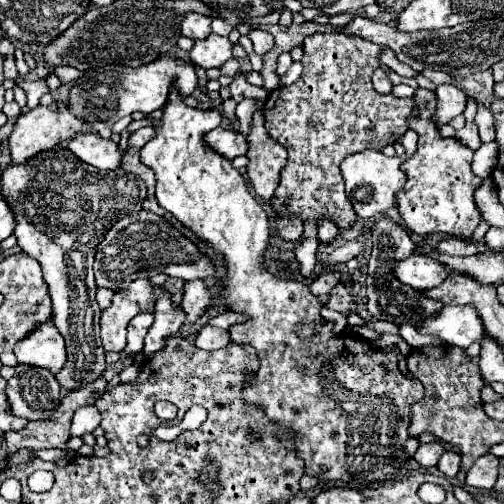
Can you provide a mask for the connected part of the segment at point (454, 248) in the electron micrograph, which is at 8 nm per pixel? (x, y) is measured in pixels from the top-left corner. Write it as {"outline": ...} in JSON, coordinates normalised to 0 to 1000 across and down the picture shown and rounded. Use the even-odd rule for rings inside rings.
{"outline":[[[881,472],[865,484],[865,496],[873,504],[921,504],[921,508],[937,508],[948,504],[948,492],[940,480],[933,476],[917,476],[917,472]]]}

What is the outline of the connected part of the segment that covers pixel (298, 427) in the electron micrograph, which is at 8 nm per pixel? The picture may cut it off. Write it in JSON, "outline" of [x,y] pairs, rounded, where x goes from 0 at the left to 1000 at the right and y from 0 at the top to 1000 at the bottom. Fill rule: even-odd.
{"outline":[[[341,179],[325,210],[321,246],[313,250],[313,266],[306,270],[310,278],[302,274],[282,290],[278,313],[310,345],[313,405],[444,512],[448,552],[429,560],[437,587],[452,615],[492,627],[488,639],[456,647],[460,679],[476,687],[496,683],[516,714],[516,730],[508,734],[508,742],[484,738],[484,794],[488,802],[512,806],[536,837],[567,849],[579,861],[587,905],[603,913],[607,940],[627,944],[635,956],[690,960],[698,956],[694,944],[718,944],[718,964],[738,956],[766,956],[790,944],[813,913],[810,897],[802,893],[802,881],[810,873],[813,817],[817,806],[841,790],[841,770],[829,754],[817,754],[794,738],[794,694],[786,687],[778,687],[778,694],[754,694],[730,675],[702,663],[663,663],[663,639],[635,627],[639,611],[667,615],[679,627],[710,619],[710,603],[683,560],[671,560],[655,575],[651,599],[639,603],[603,560],[583,556],[579,548],[536,544],[524,532],[528,496],[536,492],[532,429],[492,381],[480,345],[456,329],[456,317],[417,298],[401,278],[405,262],[437,250],[437,242],[440,226],[433,218],[405,222],[393,214],[373,214],[361,202],[361,190]]]}

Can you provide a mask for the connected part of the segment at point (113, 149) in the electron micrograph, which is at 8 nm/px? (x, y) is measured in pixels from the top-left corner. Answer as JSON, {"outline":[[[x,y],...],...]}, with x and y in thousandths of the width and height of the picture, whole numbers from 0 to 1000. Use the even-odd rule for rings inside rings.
{"outline":[[[155,266],[139,278],[135,298],[155,310],[163,321],[183,325],[198,337],[226,337],[238,325],[234,286],[222,278],[206,278],[194,266]]]}

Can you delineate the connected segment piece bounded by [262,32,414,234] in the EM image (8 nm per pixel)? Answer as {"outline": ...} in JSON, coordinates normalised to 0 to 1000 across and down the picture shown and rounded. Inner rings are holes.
{"outline":[[[631,63],[619,71],[607,71],[599,95],[607,99],[599,111],[603,143],[591,163],[575,171],[556,171],[540,179],[524,202],[524,234],[528,234],[528,258],[532,266],[560,286],[571,298],[571,321],[560,337],[556,369],[548,373],[548,385],[540,393],[540,413],[560,433],[595,433],[603,444],[623,437],[627,448],[635,448],[639,433],[655,433],[675,464],[687,460],[706,444],[706,421],[698,413],[698,401],[683,385],[683,357],[675,349],[675,321],[690,306],[706,306],[714,298],[738,294],[758,298],[770,286],[782,286],[802,270],[810,258],[806,234],[813,230],[821,214],[817,194],[786,194],[778,187],[750,187],[738,175],[738,147],[754,131],[750,107],[754,91],[738,87],[734,79],[714,79],[706,71],[683,71],[683,67],[647,67]]]}

